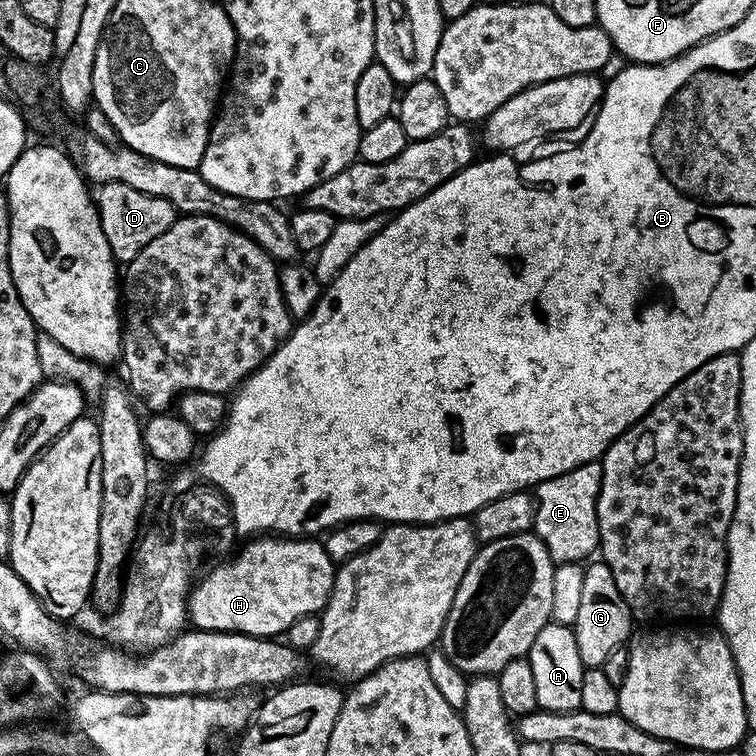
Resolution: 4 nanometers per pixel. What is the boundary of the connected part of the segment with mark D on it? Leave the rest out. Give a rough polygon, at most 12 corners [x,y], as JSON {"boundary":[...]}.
{"boundary":[[118,182],[95,201],[117,262],[178,218],[166,198]]}

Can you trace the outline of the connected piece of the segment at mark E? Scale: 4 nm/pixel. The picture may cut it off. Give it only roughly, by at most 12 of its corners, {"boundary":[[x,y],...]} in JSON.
{"boundary":[[600,464],[535,485],[536,537],[553,565],[600,546]]}

